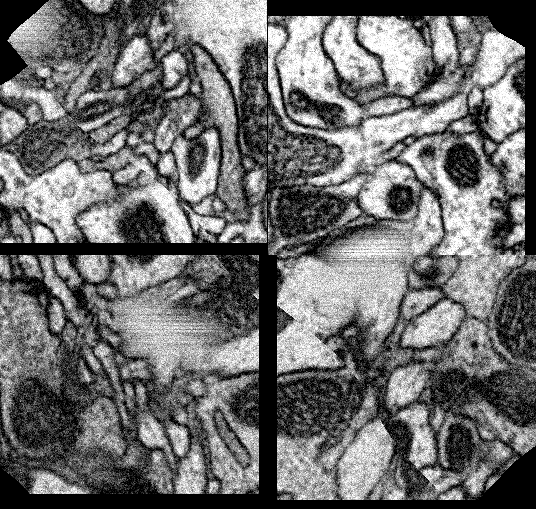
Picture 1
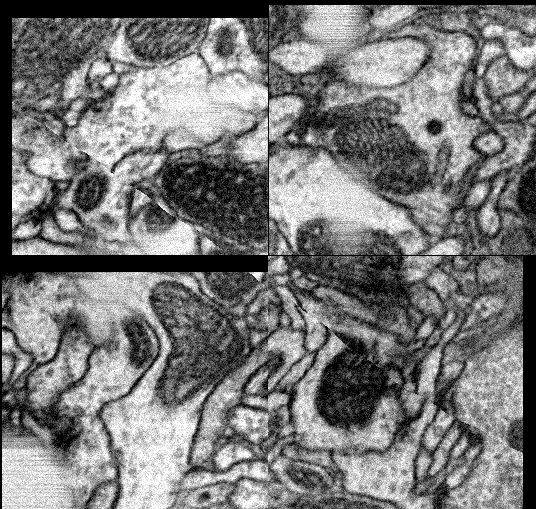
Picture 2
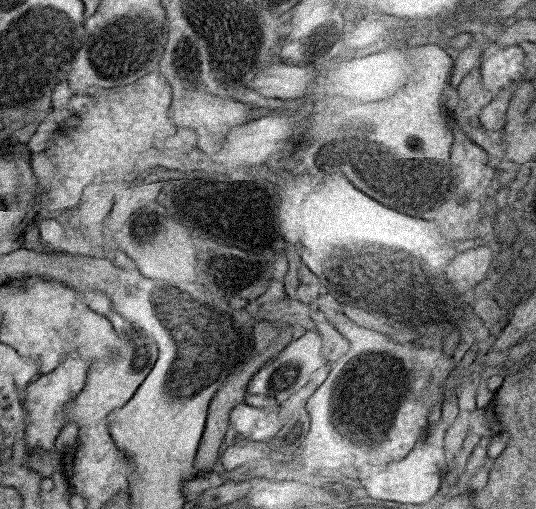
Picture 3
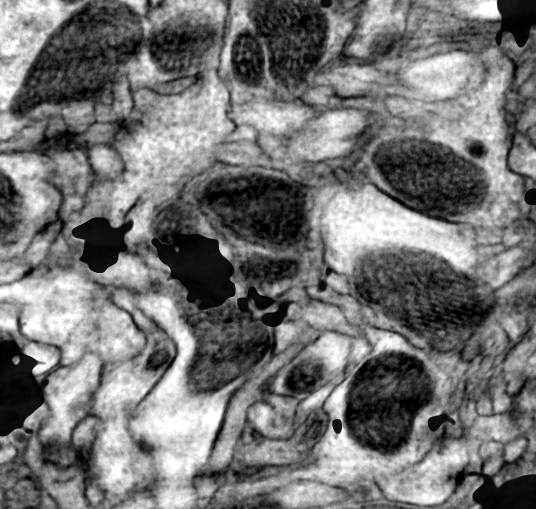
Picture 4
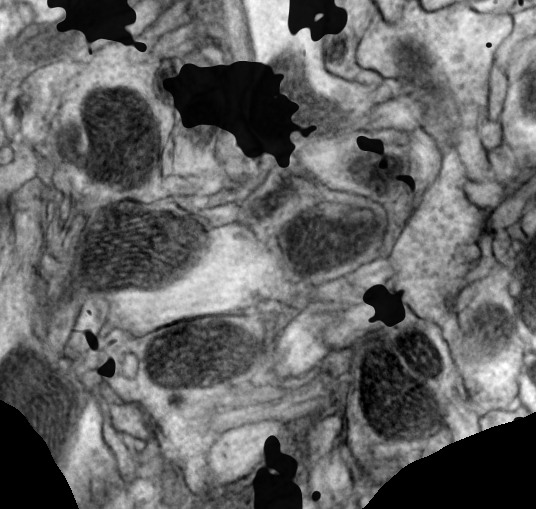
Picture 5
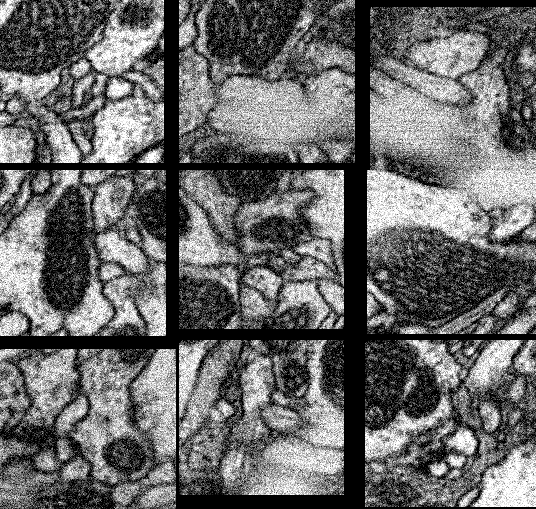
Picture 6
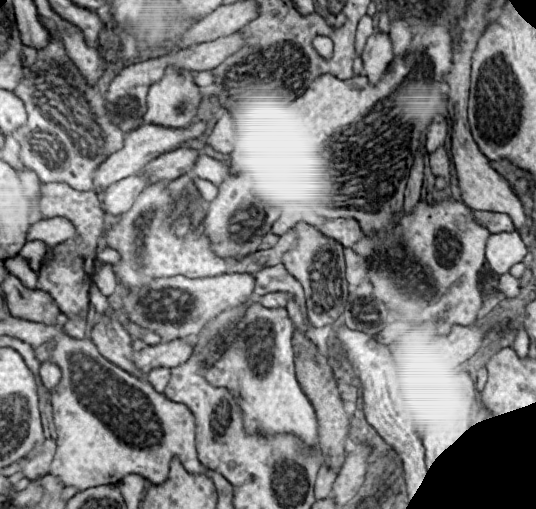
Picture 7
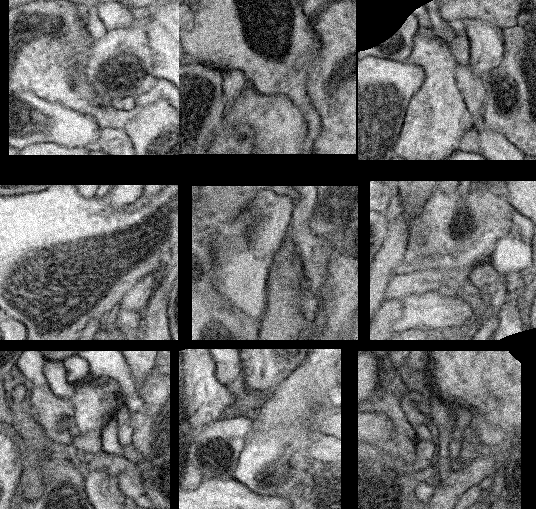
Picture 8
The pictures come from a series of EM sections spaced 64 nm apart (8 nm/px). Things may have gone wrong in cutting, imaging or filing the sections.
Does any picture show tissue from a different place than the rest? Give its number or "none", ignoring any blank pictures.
none

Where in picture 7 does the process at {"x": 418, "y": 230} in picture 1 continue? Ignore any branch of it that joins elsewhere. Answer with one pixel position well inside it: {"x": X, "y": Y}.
{"x": 113, "y": 341}

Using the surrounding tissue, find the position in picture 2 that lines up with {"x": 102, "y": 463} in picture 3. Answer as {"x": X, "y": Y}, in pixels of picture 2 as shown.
{"x": 94, "y": 456}

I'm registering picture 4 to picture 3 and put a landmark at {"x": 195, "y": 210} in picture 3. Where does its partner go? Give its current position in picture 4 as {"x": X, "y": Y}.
{"x": 218, "y": 207}

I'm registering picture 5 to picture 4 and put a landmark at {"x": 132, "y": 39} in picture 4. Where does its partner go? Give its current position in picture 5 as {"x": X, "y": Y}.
{"x": 530, "y": 311}

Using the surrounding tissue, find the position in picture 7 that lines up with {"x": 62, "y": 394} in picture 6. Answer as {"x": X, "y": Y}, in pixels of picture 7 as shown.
{"x": 200, "y": 496}

